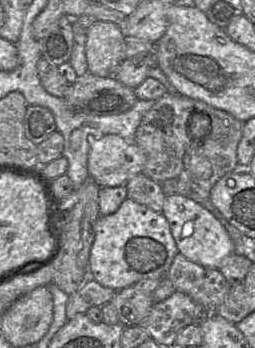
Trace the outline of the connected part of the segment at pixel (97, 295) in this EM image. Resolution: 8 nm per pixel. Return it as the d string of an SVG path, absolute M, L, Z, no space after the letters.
M88 278L74 293L68 295L66 317L68 320L78 314L85 314L92 306L102 306L111 302L117 291L100 285L92 278Z

